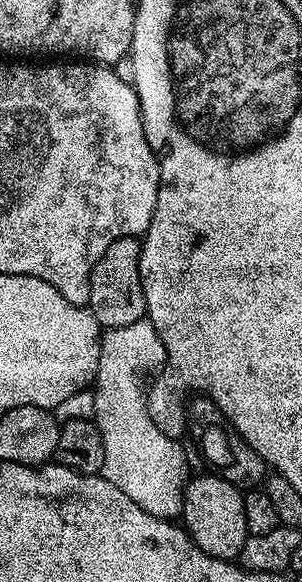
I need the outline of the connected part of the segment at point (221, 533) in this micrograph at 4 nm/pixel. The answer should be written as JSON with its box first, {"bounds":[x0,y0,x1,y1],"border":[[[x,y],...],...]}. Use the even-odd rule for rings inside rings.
{"bounds":[181,474,248,561],"border":[[[214,474],[206,475],[192,475],[188,479],[187,487],[183,489],[181,524],[202,552],[222,560],[234,561],[248,538],[243,505],[244,493],[234,484],[225,482],[225,478]]]}

